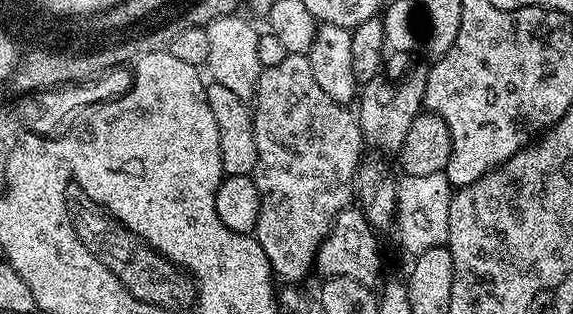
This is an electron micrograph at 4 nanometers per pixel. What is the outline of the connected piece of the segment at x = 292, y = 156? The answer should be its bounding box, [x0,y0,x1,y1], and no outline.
[252,54,364,284]

